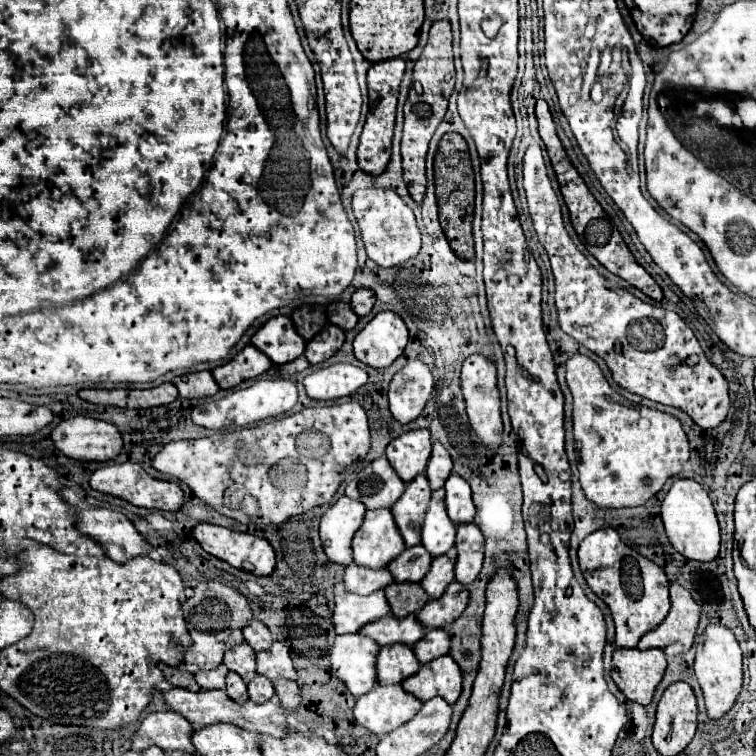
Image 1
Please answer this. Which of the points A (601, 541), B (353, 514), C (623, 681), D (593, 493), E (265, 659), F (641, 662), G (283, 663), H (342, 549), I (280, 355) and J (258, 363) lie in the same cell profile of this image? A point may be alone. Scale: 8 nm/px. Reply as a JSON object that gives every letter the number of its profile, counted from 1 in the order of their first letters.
{"A":1,"B":2,"C":3,"D":4,"E":5,"F":3,"G":5,"H":2,"I":6,"J":7}

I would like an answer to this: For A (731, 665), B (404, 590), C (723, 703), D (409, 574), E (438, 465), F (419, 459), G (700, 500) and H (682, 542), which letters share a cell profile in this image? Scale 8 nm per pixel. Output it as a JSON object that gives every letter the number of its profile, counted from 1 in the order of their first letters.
{"A":1,"B":2,"C":1,"D":3,"E":4,"F":5,"G":6,"H":6}

